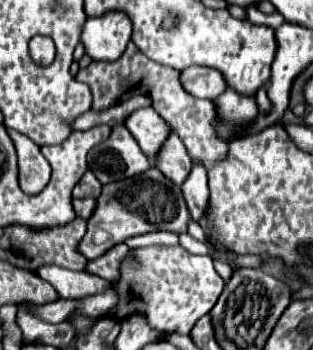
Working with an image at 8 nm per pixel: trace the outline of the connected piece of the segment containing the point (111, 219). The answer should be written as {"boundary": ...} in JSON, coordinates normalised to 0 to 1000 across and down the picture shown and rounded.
{"boundary":[[[479,477],[454,500],[326,529],[326,551],[307,569],[300,609],[281,626],[281,660],[262,683],[256,711],[262,711],[262,729],[294,746],[294,740],[332,729],[351,706],[364,706],[428,671],[454,671],[454,666],[479,666],[479,660],[581,666],[581,660],[594,660],[601,631],[607,631],[607,609],[594,597],[575,534],[556,529],[550,517],[537,517],[530,506],[518,506],[518,494],[505,494],[505,483]]]}

